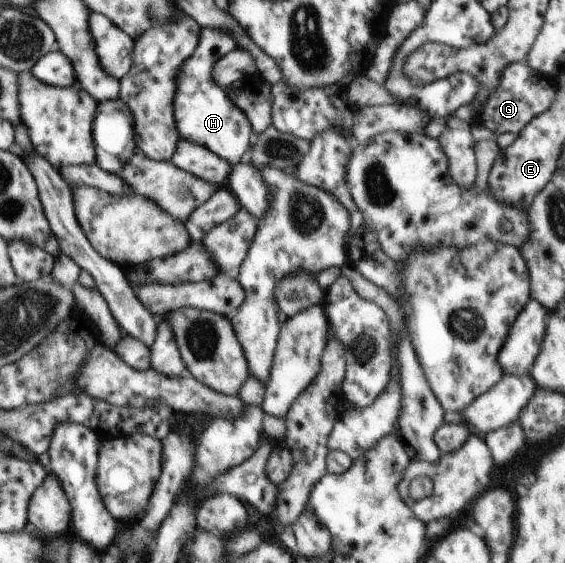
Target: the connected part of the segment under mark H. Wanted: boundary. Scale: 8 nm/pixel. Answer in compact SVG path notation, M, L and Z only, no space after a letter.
M201 27L199 45L186 59L177 76L177 89L173 98L173 113L182 139L205 146L231 165L245 161L251 146L253 127L249 118L230 100L225 90L212 78L214 63L230 51L240 48L230 33L220 29Z

